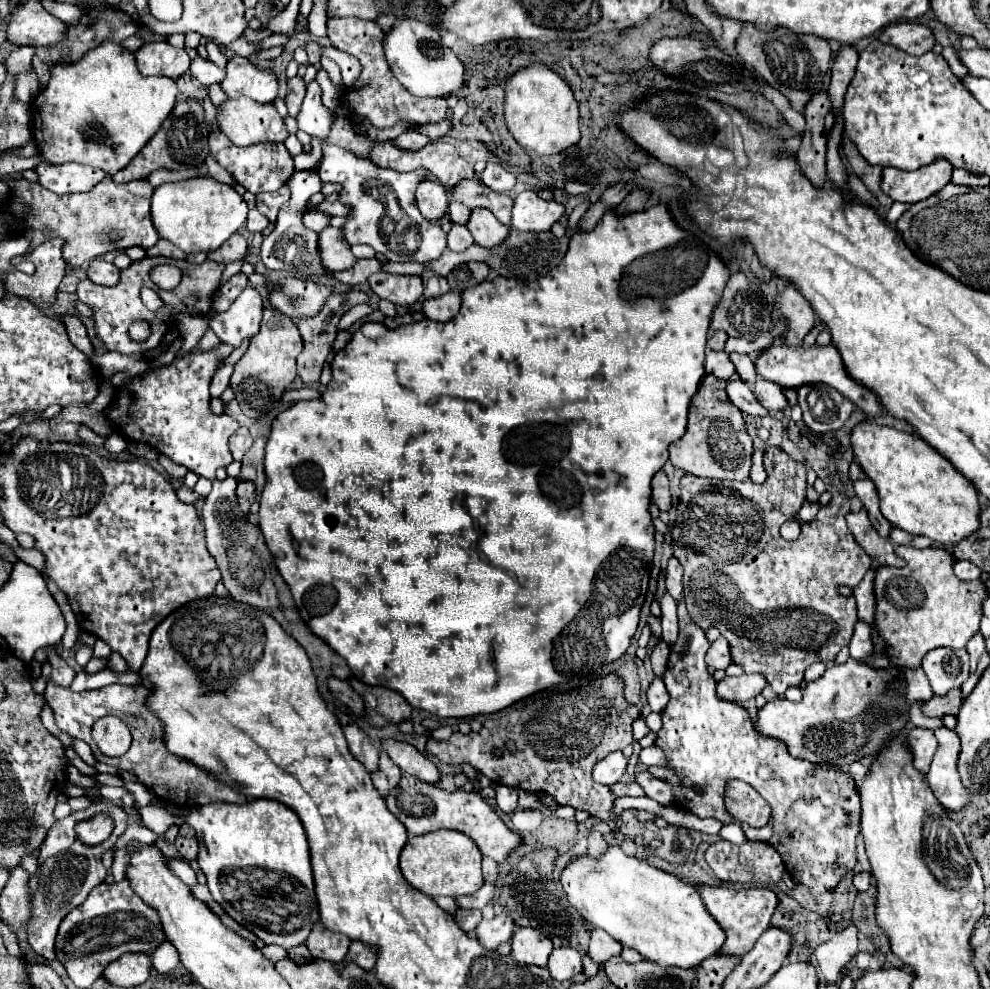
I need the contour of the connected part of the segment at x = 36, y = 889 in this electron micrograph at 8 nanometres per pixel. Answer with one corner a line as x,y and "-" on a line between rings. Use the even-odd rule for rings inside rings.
100,799
100,805
96,803
96,807
86,809
86,811
72,811
66,819
60,819
54,823
54,827
50,827
42,847
40,847
40,857
38,857
38,873
30,877
30,889
32,889
32,901
34,901
34,917
28,923
28,943
32,945
32,949
42,955
44,959
56,959
54,953
54,939
56,939
56,931
60,921
74,909
78,907
88,893
100,885
106,877
106,867
102,865
102,853
108,849
106,845
114,845
116,839
126,831
126,813
112,805
106,799
-
96,813
102,815
110,815
116,823
112,835
94,847
86,847
86,843
82,843
78,839
78,835
74,833
74,825
78,825
80,821
86,821
90,817
94,817

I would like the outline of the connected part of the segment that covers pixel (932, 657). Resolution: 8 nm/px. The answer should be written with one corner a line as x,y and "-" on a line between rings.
940,647
930,651
922,663
924,673
934,689
934,695
946,695
950,689
958,689
970,673
966,649

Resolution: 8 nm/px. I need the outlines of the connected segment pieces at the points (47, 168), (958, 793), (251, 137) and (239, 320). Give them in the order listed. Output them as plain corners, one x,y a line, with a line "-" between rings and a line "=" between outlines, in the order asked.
40,163
36,167
40,185
50,189
52,193
74,193
74,191
90,191
90,187
98,185
106,173
100,169
92,169
78,163
66,163
66,165
50,165
=
940,727
934,733
940,745
934,755
932,767
926,773
926,781
946,809
960,811
964,805
970,803
970,791
962,785
962,779
958,775
960,739
956,731
950,731
946,727
=
248,97
226,99
226,103
218,107
216,123
222,133
226,133
228,139
232,139
232,143
238,147
248,147
264,141
278,143
288,137
276,107
272,103
258,105
=
246,287
228,311
218,313
210,327
220,337
220,341
238,347
244,339
252,339
262,321
262,297
258,289

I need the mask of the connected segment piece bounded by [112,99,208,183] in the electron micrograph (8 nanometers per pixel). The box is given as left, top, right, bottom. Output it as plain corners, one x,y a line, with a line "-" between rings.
196,99
178,101
174,113
162,123
162,129
144,145
144,149
112,179
116,183
128,183
136,179
146,179
152,171
164,169
204,169
204,159
208,155
208,127
204,121
204,109

